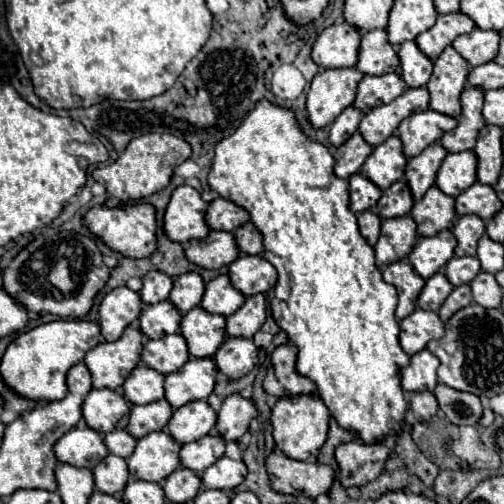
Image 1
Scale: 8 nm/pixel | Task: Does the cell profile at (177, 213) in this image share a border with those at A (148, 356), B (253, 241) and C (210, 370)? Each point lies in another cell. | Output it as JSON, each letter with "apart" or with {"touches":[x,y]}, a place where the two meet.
{"A":"apart","B":"apart","C":"apart"}

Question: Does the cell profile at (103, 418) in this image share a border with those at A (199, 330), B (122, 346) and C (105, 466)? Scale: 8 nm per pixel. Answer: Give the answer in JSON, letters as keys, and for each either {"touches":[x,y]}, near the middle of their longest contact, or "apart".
{"A":"apart","B":{"touches":[106,387]},"C":"apart"}

